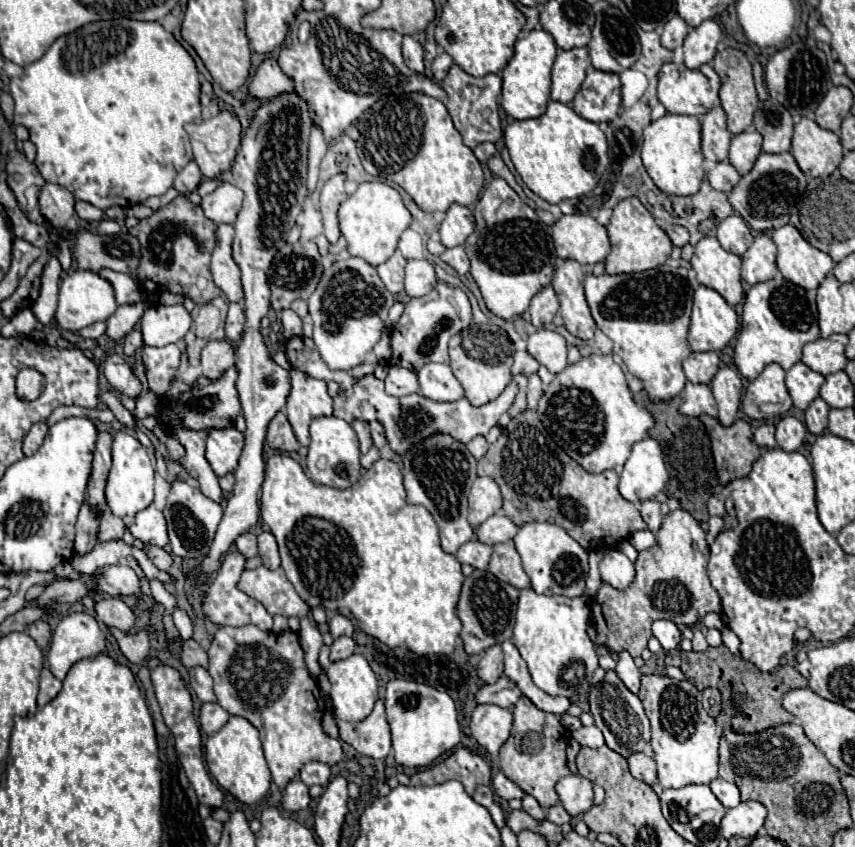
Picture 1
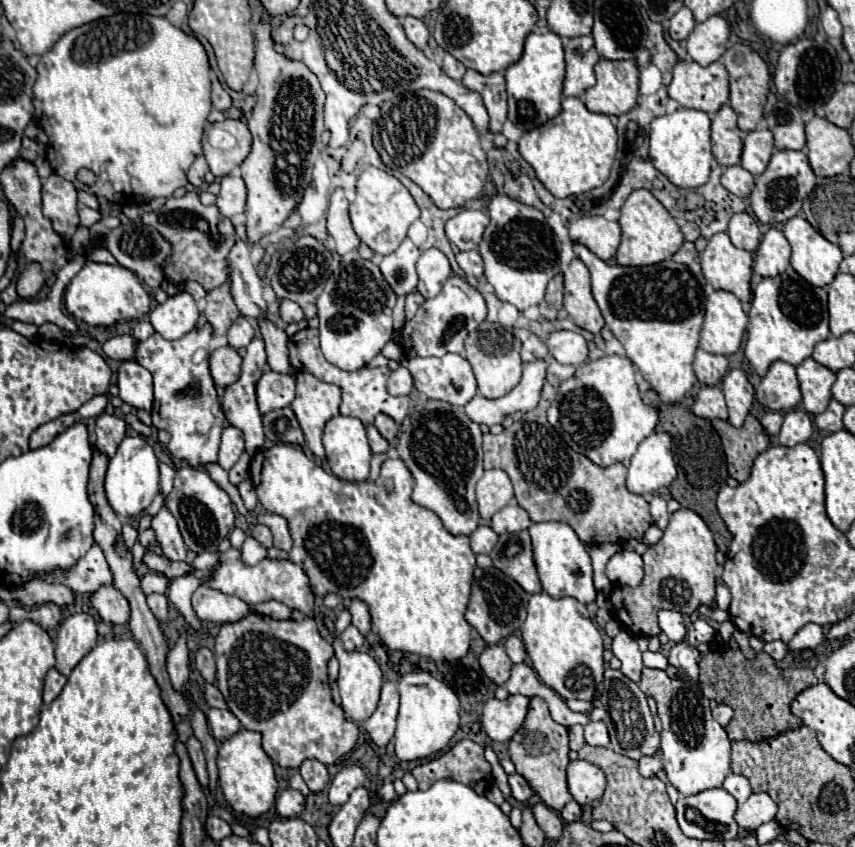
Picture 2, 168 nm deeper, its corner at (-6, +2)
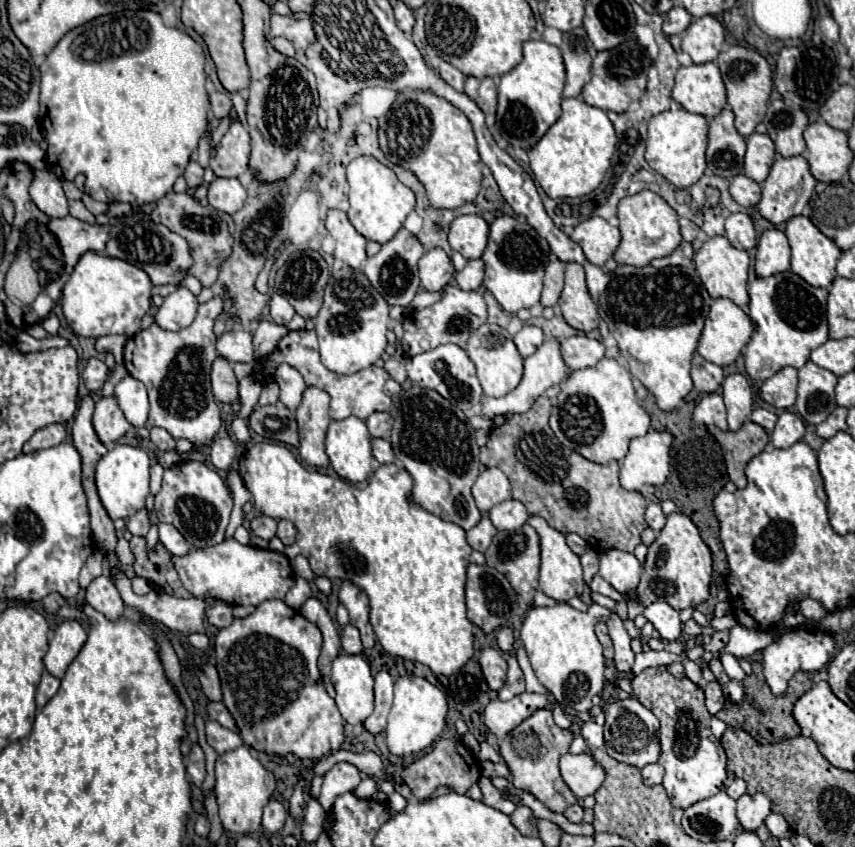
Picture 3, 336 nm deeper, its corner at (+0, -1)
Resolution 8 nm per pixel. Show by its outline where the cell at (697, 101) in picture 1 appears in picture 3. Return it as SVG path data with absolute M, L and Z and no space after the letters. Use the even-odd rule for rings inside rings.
M716 63L680 67L672 87L672 99L690 113L700 113L706 119L718 115L726 105L724 81Z

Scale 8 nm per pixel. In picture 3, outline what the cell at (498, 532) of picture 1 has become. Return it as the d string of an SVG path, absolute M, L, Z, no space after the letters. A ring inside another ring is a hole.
M508 499L490 509L490 521L498 531L520 529L528 521L528 511L520 501Z

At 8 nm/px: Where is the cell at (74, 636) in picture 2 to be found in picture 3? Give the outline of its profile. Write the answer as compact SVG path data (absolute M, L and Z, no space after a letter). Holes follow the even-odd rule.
M62 621L50 641L50 649L44 657L46 671L58 679L64 677L68 665L76 659L88 635L78 621Z

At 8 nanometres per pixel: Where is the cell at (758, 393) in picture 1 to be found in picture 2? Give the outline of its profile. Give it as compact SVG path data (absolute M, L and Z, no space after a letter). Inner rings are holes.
M774 362L768 374L756 388L756 400L770 410L788 412L800 402L800 384L796 378L796 366L788 362Z

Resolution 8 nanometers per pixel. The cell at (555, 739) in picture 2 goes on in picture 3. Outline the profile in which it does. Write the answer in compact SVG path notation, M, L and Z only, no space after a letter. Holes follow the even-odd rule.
M536 709L528 719L524 719L512 733L508 733L500 745L500 755L504 757L512 777L514 787L532 793L538 801L542 801L550 811L562 813L568 805L574 805L578 799L572 795L568 785L562 781L558 761L564 755L574 739L574 733L560 729L550 709Z

